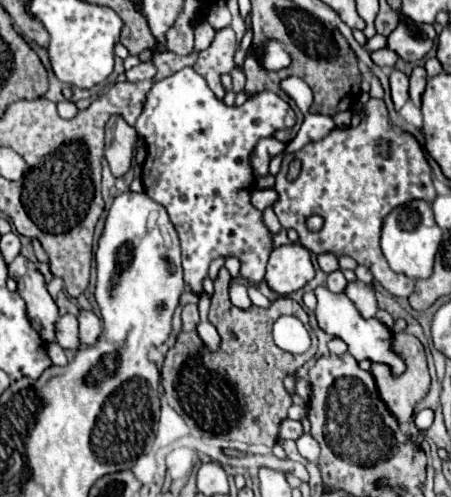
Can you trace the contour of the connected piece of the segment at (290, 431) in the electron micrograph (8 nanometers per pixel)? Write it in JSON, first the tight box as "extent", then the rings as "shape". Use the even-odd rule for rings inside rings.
{"extent":[280,419,302,441],"shape":[[[284,419],[282,427],[280,427],[280,439],[292,439],[298,441],[302,435],[302,425],[300,421],[292,421],[292,419]]]}

